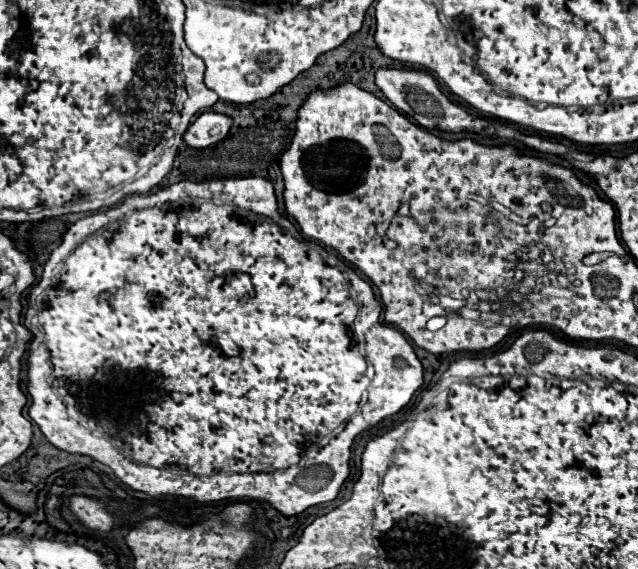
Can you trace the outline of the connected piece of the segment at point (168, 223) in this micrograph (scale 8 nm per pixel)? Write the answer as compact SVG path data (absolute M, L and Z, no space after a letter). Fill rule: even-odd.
M250 176L250 178L224 178L224 180L208 180L208 182L190 182L190 180L180 180L176 184L170 184L166 188L160 188L156 190L154 194L148 194L148 196L142 196L142 194L132 194L128 200L124 200L122 204L118 204L116 208L116 216L120 216L118 220L114 220L114 208L108 208L108 210L102 210L102 212L96 212L92 216L86 216L82 220L78 220L76 224L72 224L68 228L68 232L64 234L62 238L62 244L50 254L50 260L44 265L44 273L41 280L32 286L31 295L28 294L28 312L26 312L26 318L24 318L24 326L32 332L32 324L38 324L40 326L40 332L44 334L44 344L40 340L30 340L30 354L28 354L28 394L32 396L32 404L28 408L28 414L32 418L32 422L42 430L42 434L46 436L46 440L56 446L58 450L64 450L64 452L70 452L70 454L84 454L84 456L90 456L102 464L106 464L108 468L112 468L112 472L126 484L130 486L132 490L138 490L138 492L144 492L152 498L158 498L158 500L164 500L164 498L188 498L188 500L194 500L194 502L200 502L200 504L212 504L212 502L220 502L220 500L262 500L262 502L268 502L272 508L276 508L280 514L284 516L294 516L294 514L300 514L304 512L306 508L314 506L314 504L322 504L322 502L330 502L338 496L338 490L340 486L344 484L344 480L348 478L350 474L350 466L348 466L348 460L350 460L350 444L354 440L356 434L376 426L380 420L400 412L406 404L408 404L408 398L410 398L410 392L418 390L422 384L424 384L424 368L422 368L422 362L418 360L412 344L406 340L406 336L399 332L395 327L388 325L384 322L380 322L380 311L382 311L382 305L375 297L374 290L370 286L370 282L362 280L360 276L350 266L346 267L346 272L342 272L338 266L332 266L326 262L326 254L322 252L324 248L310 240L310 238L304 238L300 232L290 232L290 230L298 230L288 218L284 218L278 210L278 200L276 200L276 194L274 194L274 186L270 180L266 178L260 178L260 176ZM158 194L158 206L162 208L152 208L156 204L156 200L152 200L150 196L156 196ZM128 458L136 460L136 462L142 462L142 464L136 464Z

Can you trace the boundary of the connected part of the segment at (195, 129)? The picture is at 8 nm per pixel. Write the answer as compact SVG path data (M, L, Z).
M208 110L194 120L194 124L186 130L184 140L190 148L208 148L224 140L230 126L232 126L232 118L228 114Z

